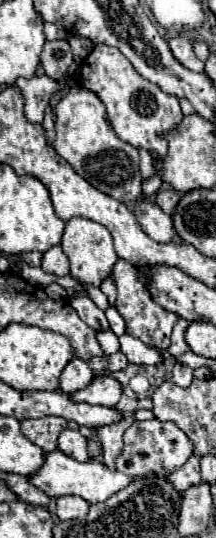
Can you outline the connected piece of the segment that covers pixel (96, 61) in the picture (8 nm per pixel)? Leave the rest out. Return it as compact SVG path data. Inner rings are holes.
M95 44L91 54L79 66L79 84L103 100L107 106L107 118L123 142L135 148L145 148L159 160L167 156L167 140L163 136L175 130L183 120L179 100L163 94L155 84L137 74L133 64L117 48Z

